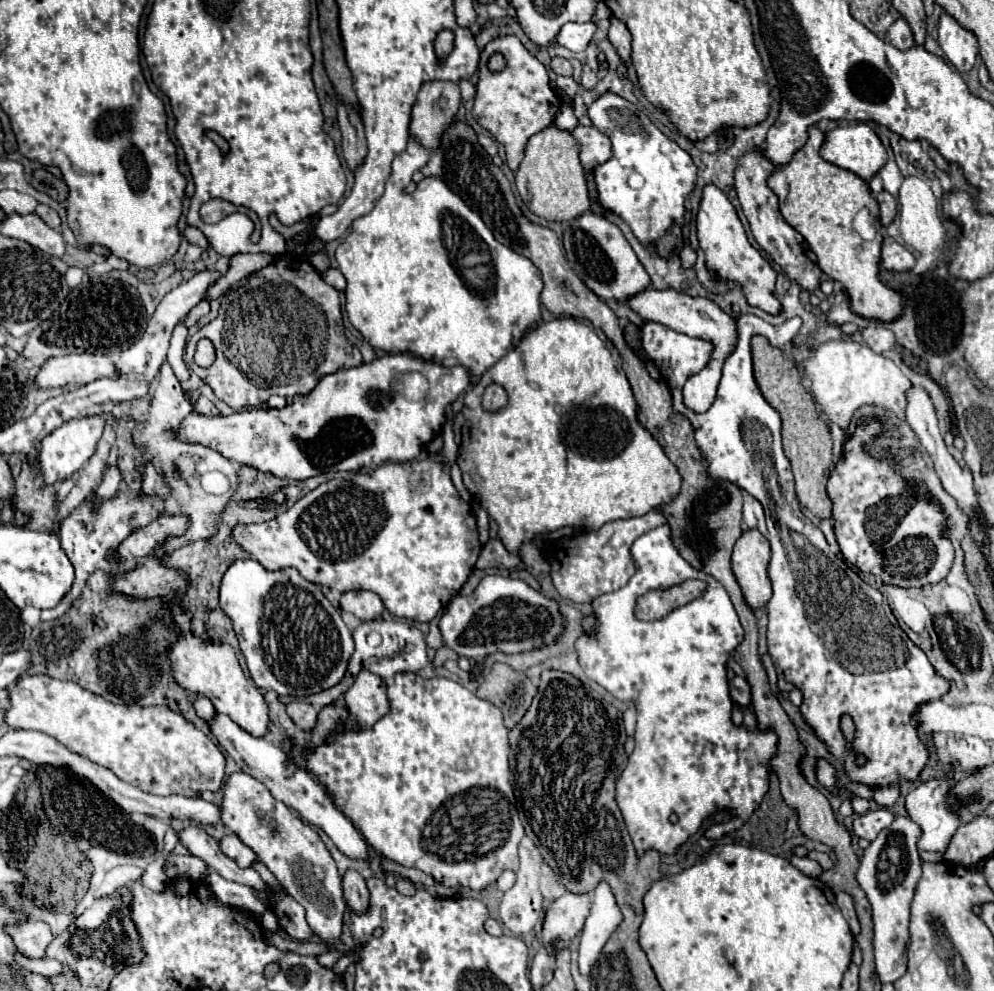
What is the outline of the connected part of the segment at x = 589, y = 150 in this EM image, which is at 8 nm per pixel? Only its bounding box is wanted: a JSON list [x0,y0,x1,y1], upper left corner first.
[572,125,612,171]

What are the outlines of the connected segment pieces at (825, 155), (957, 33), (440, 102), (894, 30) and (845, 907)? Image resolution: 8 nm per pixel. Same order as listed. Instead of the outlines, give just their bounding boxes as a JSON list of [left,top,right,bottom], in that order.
[[820,123,888,183],[938,13,978,73],[410,81,460,149],[886,19,914,51],[836,893,860,935]]

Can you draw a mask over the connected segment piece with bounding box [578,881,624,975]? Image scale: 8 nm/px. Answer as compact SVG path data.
M600 881L594 889L592 913L586 919L586 925L580 935L580 971L584 975L590 973L592 965L598 961L604 943L616 931L616 927L624 921L624 915L618 909L616 897L606 881Z

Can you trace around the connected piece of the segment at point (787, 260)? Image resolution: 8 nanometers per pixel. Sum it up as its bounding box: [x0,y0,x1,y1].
[734,147,820,293]

